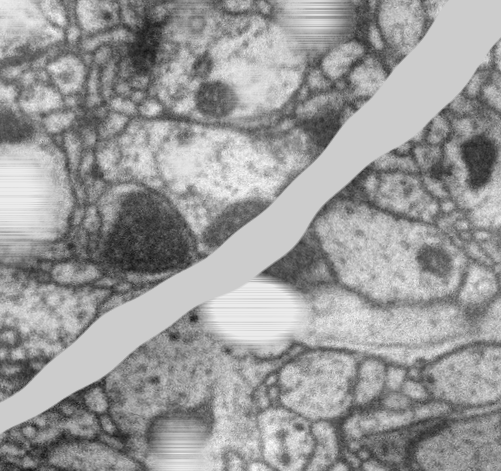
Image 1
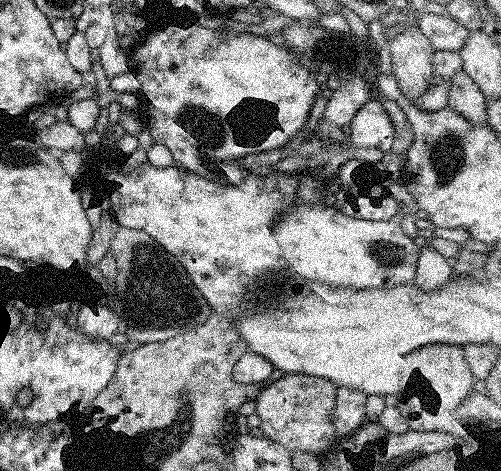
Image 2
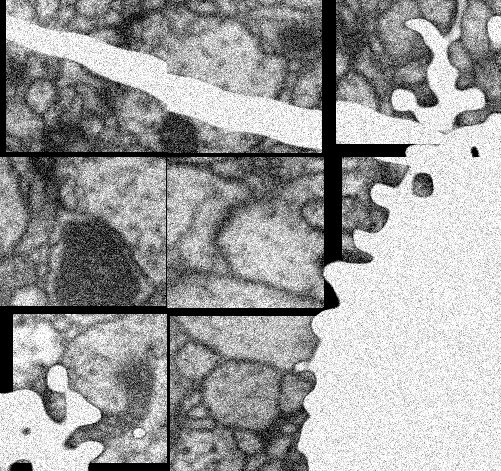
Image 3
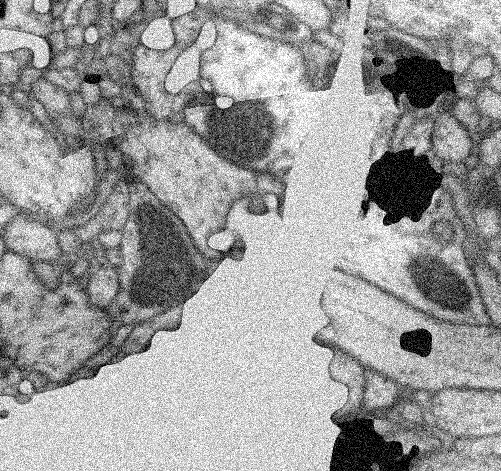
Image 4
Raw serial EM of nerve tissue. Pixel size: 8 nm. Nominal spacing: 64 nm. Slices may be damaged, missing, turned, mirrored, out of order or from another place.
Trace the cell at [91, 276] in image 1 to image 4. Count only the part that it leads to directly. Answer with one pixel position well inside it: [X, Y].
[104, 285]

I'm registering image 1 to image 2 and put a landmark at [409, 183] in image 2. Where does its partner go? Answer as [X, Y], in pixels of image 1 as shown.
[446, 176]

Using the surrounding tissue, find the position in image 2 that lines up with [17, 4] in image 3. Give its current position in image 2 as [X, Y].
[49, 55]

